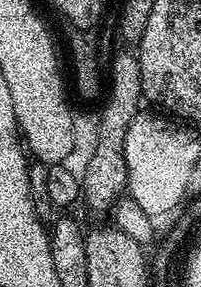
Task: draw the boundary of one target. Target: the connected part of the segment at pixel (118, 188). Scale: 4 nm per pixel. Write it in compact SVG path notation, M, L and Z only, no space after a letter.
M137 53L118 54L108 70L108 93L105 95L106 107L102 110L102 119L98 122L98 135L95 136L94 151L86 162L86 171L80 174L80 198L90 210L109 211L114 203L127 193L126 157L124 156L124 140L128 136L128 128L132 120L137 118L143 105L142 81L140 80L140 64Z

